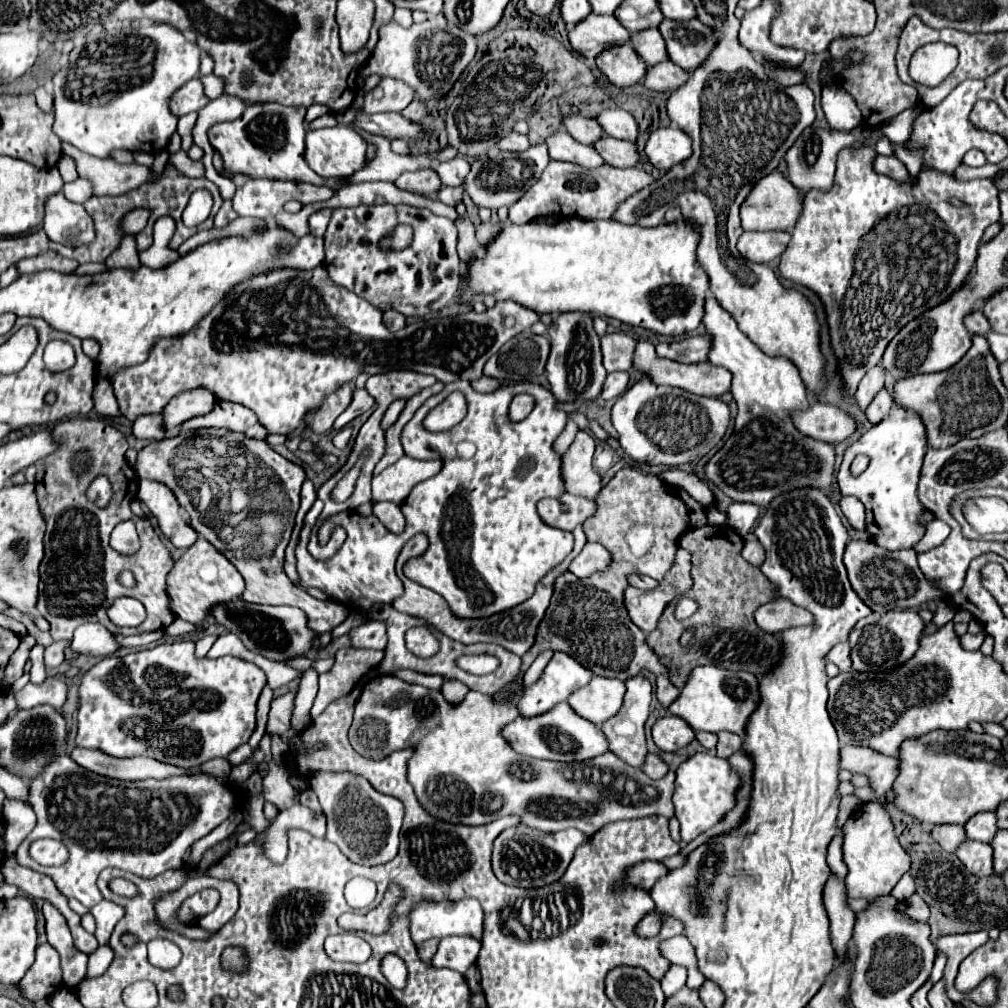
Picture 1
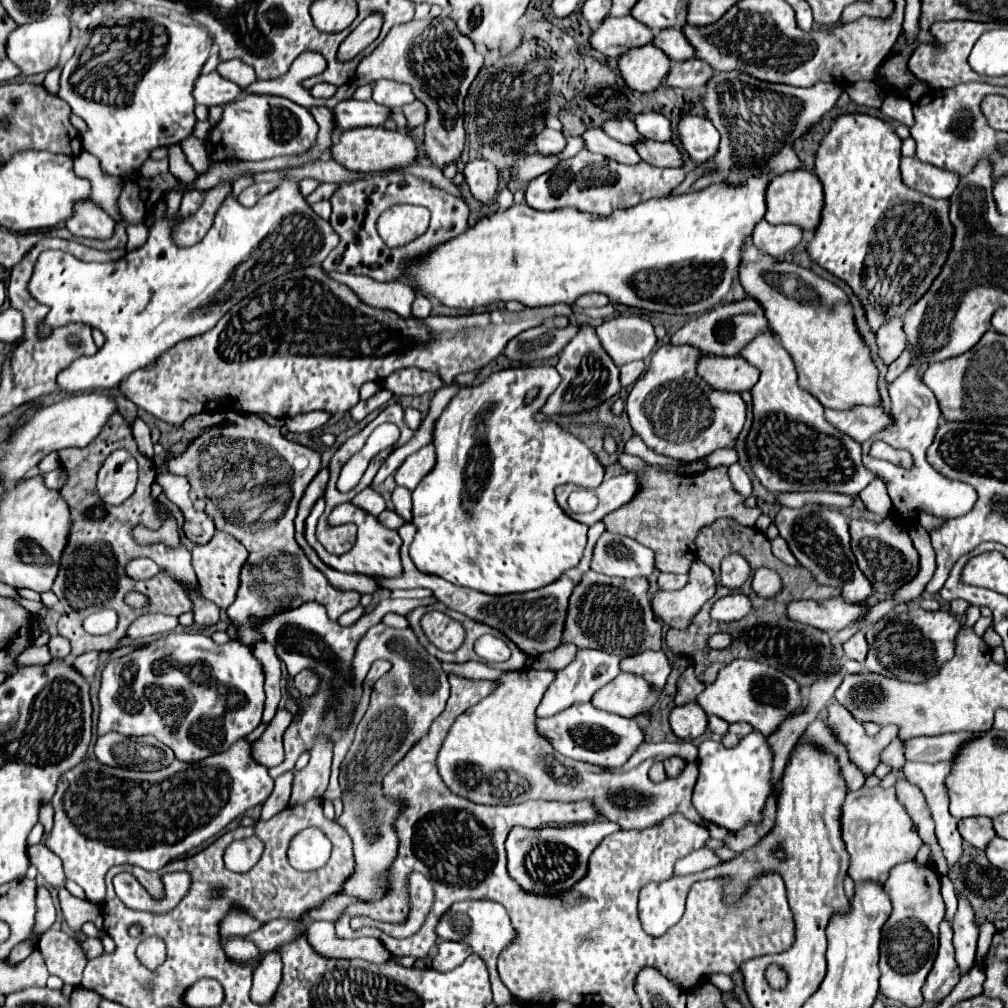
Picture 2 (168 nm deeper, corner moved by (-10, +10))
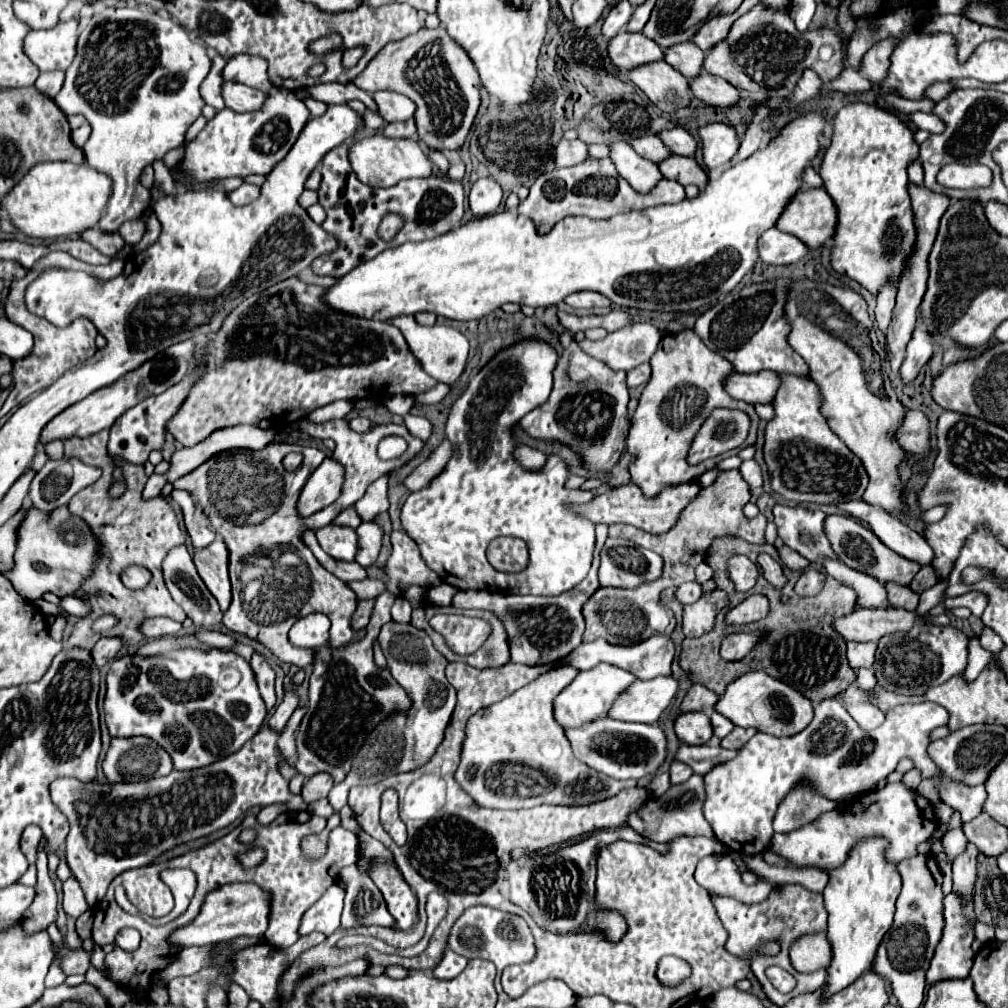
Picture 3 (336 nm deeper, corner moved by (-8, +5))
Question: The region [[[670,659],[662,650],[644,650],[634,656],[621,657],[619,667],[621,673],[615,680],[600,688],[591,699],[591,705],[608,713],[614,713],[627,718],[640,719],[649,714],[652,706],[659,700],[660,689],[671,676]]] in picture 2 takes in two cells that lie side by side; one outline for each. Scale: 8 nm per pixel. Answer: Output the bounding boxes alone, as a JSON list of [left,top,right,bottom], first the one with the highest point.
[[621,650,671,688],[591,672,660,719]]

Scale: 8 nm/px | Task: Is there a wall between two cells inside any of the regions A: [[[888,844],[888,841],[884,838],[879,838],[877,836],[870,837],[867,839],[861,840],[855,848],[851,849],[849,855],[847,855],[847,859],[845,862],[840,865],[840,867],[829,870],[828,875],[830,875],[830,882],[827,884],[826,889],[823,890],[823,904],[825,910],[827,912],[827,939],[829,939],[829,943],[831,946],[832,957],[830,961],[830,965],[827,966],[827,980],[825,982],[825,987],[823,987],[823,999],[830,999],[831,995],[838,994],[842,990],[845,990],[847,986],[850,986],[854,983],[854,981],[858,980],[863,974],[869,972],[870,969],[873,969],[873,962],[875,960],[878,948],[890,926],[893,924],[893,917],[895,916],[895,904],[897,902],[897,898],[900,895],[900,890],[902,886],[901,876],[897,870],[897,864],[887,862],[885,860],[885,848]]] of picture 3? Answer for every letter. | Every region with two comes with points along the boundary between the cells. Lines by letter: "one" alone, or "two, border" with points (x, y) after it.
A: one

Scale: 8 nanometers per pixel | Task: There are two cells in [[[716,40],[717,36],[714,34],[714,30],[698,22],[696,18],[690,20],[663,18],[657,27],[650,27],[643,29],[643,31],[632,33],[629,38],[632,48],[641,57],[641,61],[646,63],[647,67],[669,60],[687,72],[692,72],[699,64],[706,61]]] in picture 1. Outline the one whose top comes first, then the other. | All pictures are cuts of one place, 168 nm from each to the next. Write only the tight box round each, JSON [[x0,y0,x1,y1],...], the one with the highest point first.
[[657,18,717,72],[629,27,668,67]]

